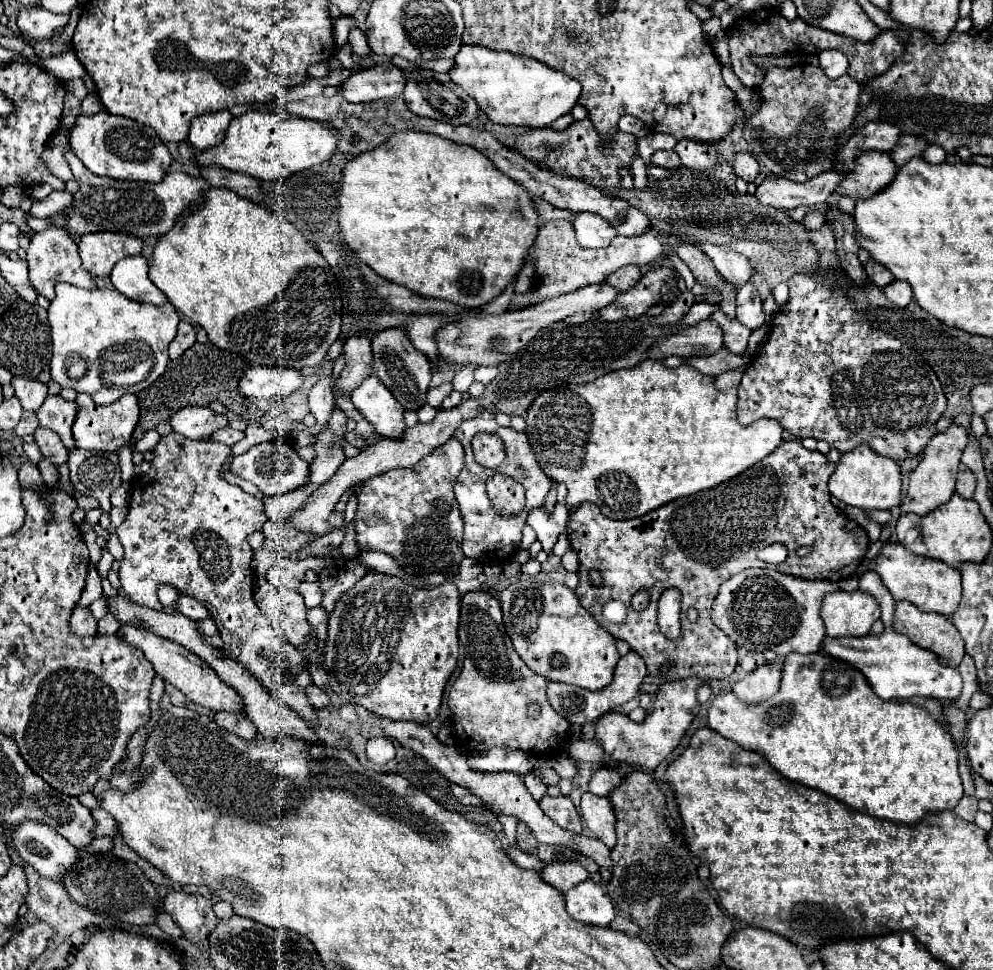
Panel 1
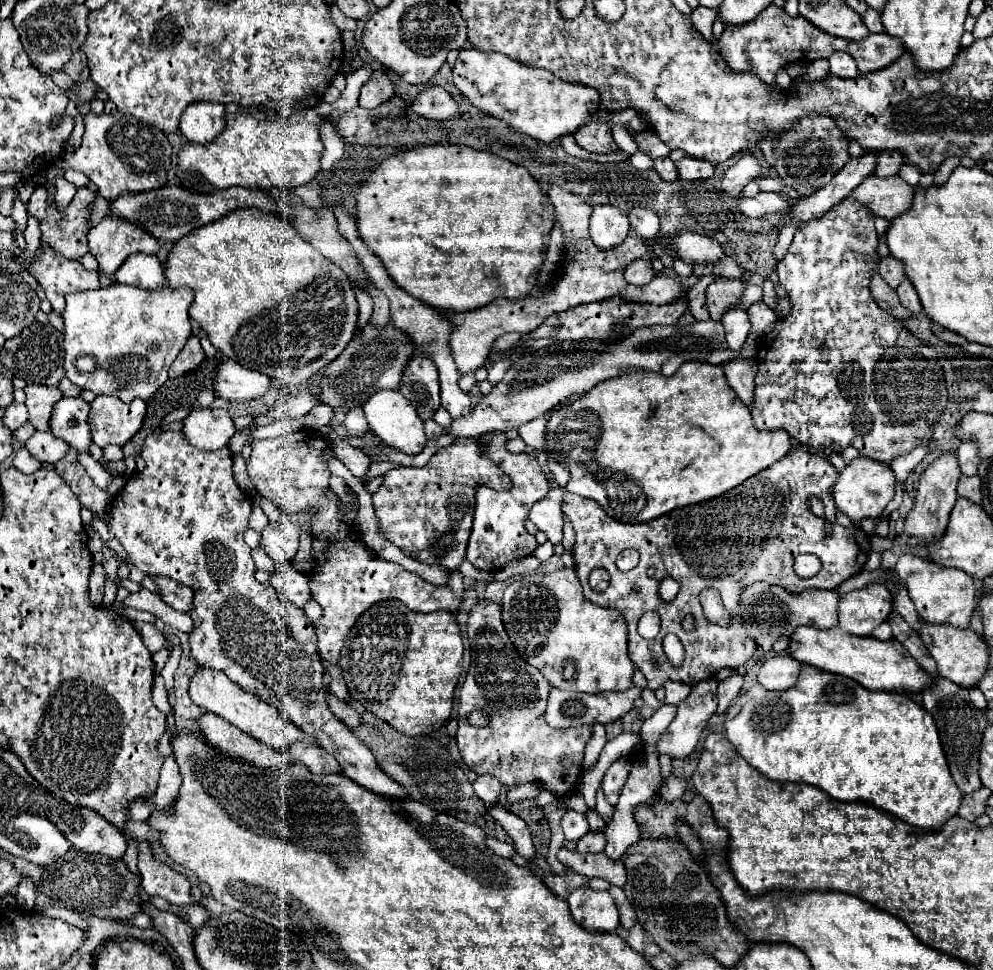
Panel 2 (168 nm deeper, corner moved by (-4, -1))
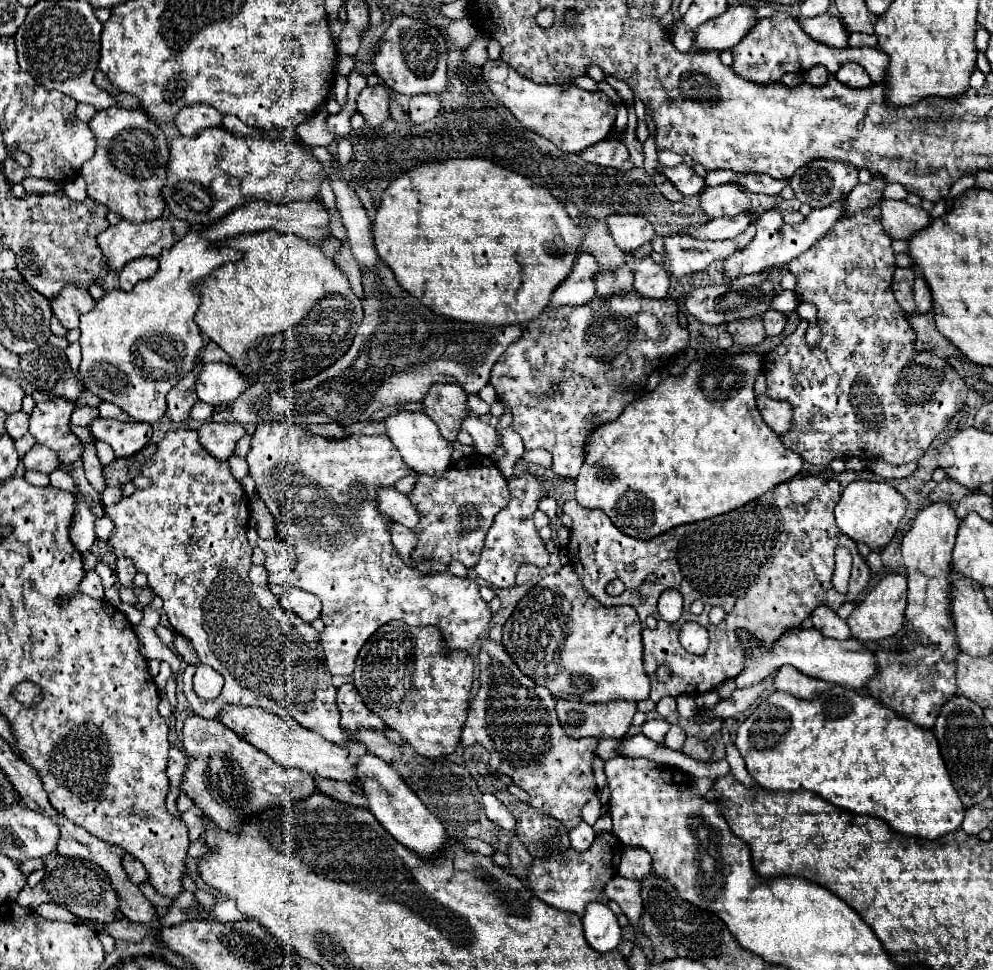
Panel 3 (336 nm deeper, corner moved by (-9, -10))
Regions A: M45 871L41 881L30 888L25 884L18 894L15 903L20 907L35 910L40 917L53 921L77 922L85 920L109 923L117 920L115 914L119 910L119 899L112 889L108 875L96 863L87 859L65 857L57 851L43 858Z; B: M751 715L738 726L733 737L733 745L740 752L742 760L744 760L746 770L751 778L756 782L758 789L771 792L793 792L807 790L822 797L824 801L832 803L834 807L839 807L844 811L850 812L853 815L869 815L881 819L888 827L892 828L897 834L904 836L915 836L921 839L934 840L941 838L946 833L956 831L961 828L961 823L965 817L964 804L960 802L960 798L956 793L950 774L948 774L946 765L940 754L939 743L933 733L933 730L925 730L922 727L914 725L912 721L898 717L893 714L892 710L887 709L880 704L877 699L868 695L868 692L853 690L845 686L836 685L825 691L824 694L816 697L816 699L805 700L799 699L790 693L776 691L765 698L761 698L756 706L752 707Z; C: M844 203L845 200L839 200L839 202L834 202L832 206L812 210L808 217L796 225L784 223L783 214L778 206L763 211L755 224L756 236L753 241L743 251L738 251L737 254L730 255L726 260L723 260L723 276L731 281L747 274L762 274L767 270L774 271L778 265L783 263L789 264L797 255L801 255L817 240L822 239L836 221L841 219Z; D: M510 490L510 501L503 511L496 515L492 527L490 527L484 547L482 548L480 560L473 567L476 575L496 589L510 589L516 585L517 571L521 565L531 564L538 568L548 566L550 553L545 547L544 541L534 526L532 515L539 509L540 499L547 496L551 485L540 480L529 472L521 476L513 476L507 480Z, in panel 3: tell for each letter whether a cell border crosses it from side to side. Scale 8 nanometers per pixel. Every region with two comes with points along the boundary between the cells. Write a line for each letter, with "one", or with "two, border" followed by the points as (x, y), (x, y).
A: two, border (35, 910), (43, 902), (56, 902), (72, 913), (78, 920)
B: one
C: one
D: one

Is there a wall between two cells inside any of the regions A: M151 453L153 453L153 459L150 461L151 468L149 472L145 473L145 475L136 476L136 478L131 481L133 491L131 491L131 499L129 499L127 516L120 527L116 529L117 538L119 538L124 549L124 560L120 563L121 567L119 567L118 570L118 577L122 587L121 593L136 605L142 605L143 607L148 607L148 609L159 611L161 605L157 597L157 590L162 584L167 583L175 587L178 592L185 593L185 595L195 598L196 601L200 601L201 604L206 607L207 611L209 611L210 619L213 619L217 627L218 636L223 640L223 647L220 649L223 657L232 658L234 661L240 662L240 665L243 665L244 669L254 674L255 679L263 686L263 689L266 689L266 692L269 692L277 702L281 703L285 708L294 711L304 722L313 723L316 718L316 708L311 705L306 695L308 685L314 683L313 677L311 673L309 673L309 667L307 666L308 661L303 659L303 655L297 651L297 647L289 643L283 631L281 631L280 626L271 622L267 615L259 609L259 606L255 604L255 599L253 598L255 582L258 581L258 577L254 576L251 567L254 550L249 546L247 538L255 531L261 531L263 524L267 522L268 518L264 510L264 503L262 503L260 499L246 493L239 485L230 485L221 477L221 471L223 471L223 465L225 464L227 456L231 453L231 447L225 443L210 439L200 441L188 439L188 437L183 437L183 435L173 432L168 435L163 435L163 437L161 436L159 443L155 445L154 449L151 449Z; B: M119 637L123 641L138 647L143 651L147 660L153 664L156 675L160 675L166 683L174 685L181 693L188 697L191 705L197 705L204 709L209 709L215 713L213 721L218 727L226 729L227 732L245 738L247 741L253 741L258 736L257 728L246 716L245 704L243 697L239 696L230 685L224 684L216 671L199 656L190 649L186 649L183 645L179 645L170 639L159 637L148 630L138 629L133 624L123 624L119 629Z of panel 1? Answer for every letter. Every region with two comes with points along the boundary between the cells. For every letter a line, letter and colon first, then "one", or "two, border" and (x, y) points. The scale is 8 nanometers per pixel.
A: one
B: two, border (215, 714), (223, 711), (242, 713), (245, 716)

